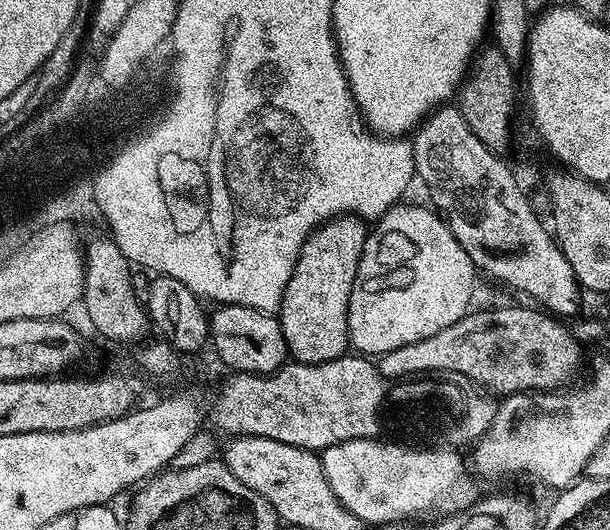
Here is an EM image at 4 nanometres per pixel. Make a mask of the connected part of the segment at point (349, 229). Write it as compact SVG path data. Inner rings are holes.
M344 213L324 221L305 239L277 310L288 354L296 362L320 365L348 352L351 343L347 326L349 295L359 274L369 232L367 223L353 213Z

